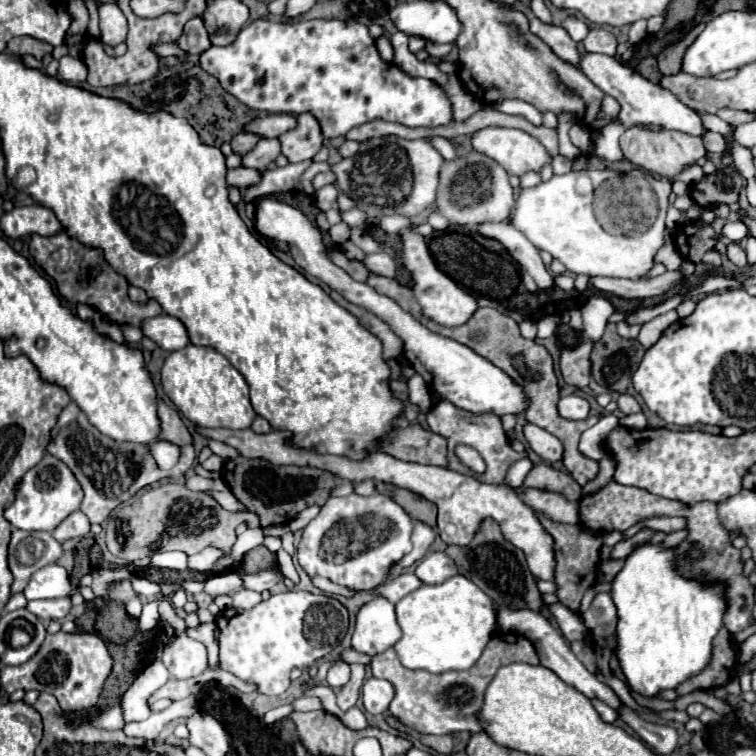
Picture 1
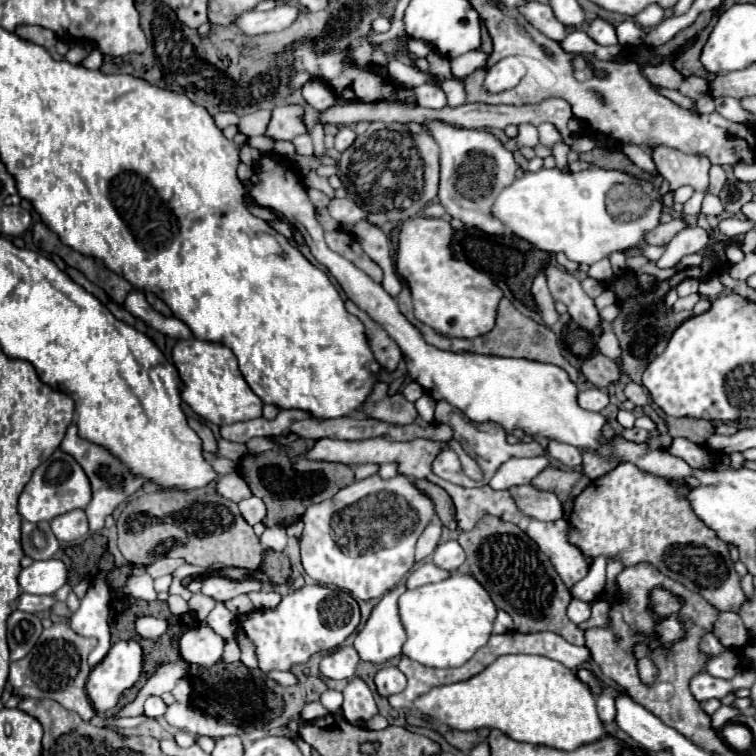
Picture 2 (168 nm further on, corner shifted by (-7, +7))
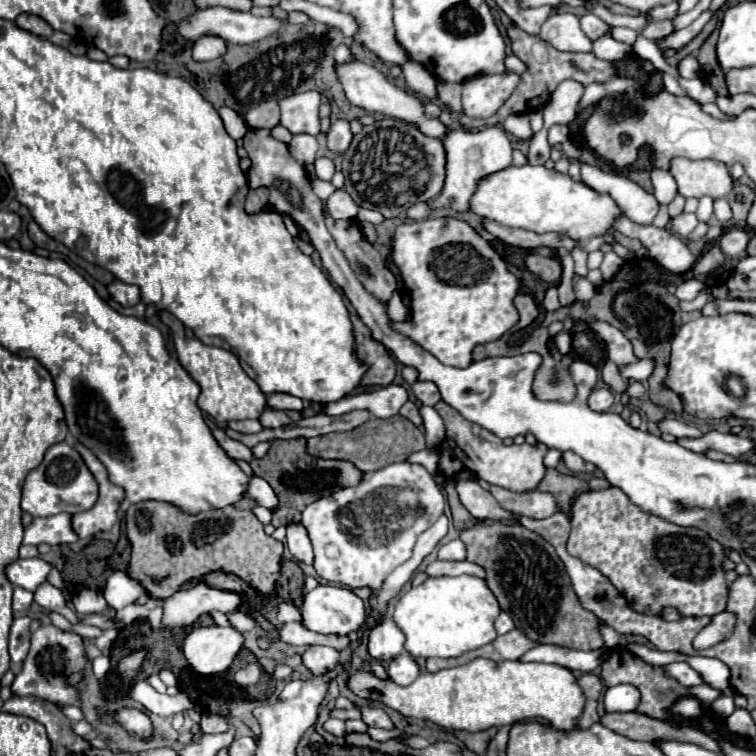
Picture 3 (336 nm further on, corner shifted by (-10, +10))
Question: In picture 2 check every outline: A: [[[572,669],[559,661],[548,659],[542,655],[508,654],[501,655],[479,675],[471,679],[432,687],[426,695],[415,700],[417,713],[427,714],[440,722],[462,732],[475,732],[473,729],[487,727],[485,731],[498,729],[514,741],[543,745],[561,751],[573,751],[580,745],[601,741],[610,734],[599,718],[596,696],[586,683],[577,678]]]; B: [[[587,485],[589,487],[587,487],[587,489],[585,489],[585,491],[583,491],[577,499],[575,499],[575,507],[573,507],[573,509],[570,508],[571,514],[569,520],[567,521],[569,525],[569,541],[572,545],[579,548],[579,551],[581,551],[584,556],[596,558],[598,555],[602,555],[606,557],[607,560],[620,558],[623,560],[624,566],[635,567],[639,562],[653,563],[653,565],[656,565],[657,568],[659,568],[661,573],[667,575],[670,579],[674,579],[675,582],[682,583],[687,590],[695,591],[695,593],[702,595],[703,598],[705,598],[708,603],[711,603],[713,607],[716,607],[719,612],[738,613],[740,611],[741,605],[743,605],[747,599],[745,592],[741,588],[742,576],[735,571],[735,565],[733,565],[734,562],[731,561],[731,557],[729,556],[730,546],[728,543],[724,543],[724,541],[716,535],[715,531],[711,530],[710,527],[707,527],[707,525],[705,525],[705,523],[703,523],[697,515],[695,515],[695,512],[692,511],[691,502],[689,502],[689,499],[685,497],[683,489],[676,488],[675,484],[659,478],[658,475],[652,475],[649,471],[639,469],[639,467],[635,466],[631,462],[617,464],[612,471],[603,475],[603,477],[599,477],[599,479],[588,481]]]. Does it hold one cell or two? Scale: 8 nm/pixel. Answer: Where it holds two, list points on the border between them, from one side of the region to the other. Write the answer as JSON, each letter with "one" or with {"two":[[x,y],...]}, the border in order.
{"A":"one","B":"one"}

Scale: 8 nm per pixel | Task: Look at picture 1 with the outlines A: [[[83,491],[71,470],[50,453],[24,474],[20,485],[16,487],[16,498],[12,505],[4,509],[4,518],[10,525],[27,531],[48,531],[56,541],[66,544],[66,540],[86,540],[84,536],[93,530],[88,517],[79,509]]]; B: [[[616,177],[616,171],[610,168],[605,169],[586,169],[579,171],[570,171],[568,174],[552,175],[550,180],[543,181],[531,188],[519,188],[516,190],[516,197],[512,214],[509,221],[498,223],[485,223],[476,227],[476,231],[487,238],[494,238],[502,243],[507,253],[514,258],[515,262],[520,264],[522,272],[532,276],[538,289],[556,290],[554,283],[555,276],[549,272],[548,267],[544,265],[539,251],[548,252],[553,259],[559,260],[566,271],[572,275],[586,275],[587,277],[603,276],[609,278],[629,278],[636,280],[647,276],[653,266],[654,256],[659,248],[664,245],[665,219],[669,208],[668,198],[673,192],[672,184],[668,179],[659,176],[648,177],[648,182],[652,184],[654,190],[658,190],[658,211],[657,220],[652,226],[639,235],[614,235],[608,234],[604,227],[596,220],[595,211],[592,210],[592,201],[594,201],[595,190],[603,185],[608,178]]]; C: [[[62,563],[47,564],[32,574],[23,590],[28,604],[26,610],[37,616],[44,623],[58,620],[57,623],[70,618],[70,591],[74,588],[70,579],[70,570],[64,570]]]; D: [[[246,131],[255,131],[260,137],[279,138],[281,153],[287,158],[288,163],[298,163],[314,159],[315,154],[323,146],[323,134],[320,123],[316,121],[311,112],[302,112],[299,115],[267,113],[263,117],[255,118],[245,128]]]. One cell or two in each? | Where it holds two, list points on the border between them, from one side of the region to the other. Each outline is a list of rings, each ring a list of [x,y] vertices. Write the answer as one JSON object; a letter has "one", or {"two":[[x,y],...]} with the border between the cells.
{"A":{"two":[[78,510],[72,511],[51,532]]},"B":{"two":[[508,221],[524,236],[539,250]]},"C":{"two":[[68,597],[62,596],[28,601]]},"D":{"two":[[297,115],[295,127],[276,136]]}}

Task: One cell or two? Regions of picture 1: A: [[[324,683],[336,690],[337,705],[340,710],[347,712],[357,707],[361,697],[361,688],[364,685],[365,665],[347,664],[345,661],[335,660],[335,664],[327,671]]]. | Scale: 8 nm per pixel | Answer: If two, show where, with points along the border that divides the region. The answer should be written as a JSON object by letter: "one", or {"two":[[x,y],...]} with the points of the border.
{"A":{"two":[[351,665],[349,678],[336,690]]}}

